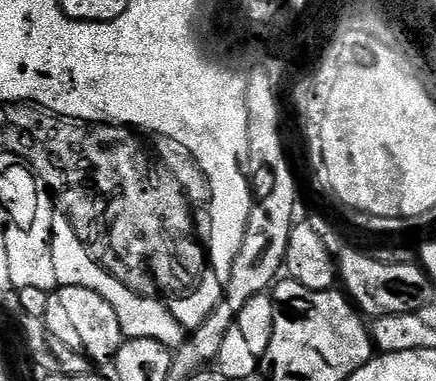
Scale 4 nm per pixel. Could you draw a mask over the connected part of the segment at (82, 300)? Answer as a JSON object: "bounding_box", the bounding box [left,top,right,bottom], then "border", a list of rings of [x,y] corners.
{"bounding_box":[43,285,125,363],"border":[[[60,285],[52,288],[47,298],[49,307],[45,307],[43,322],[57,339],[65,343],[65,347],[73,347],[73,351],[85,355],[92,363],[110,362],[115,358],[125,340],[121,323],[117,323],[117,311],[113,311],[97,291],[80,285]]]}

